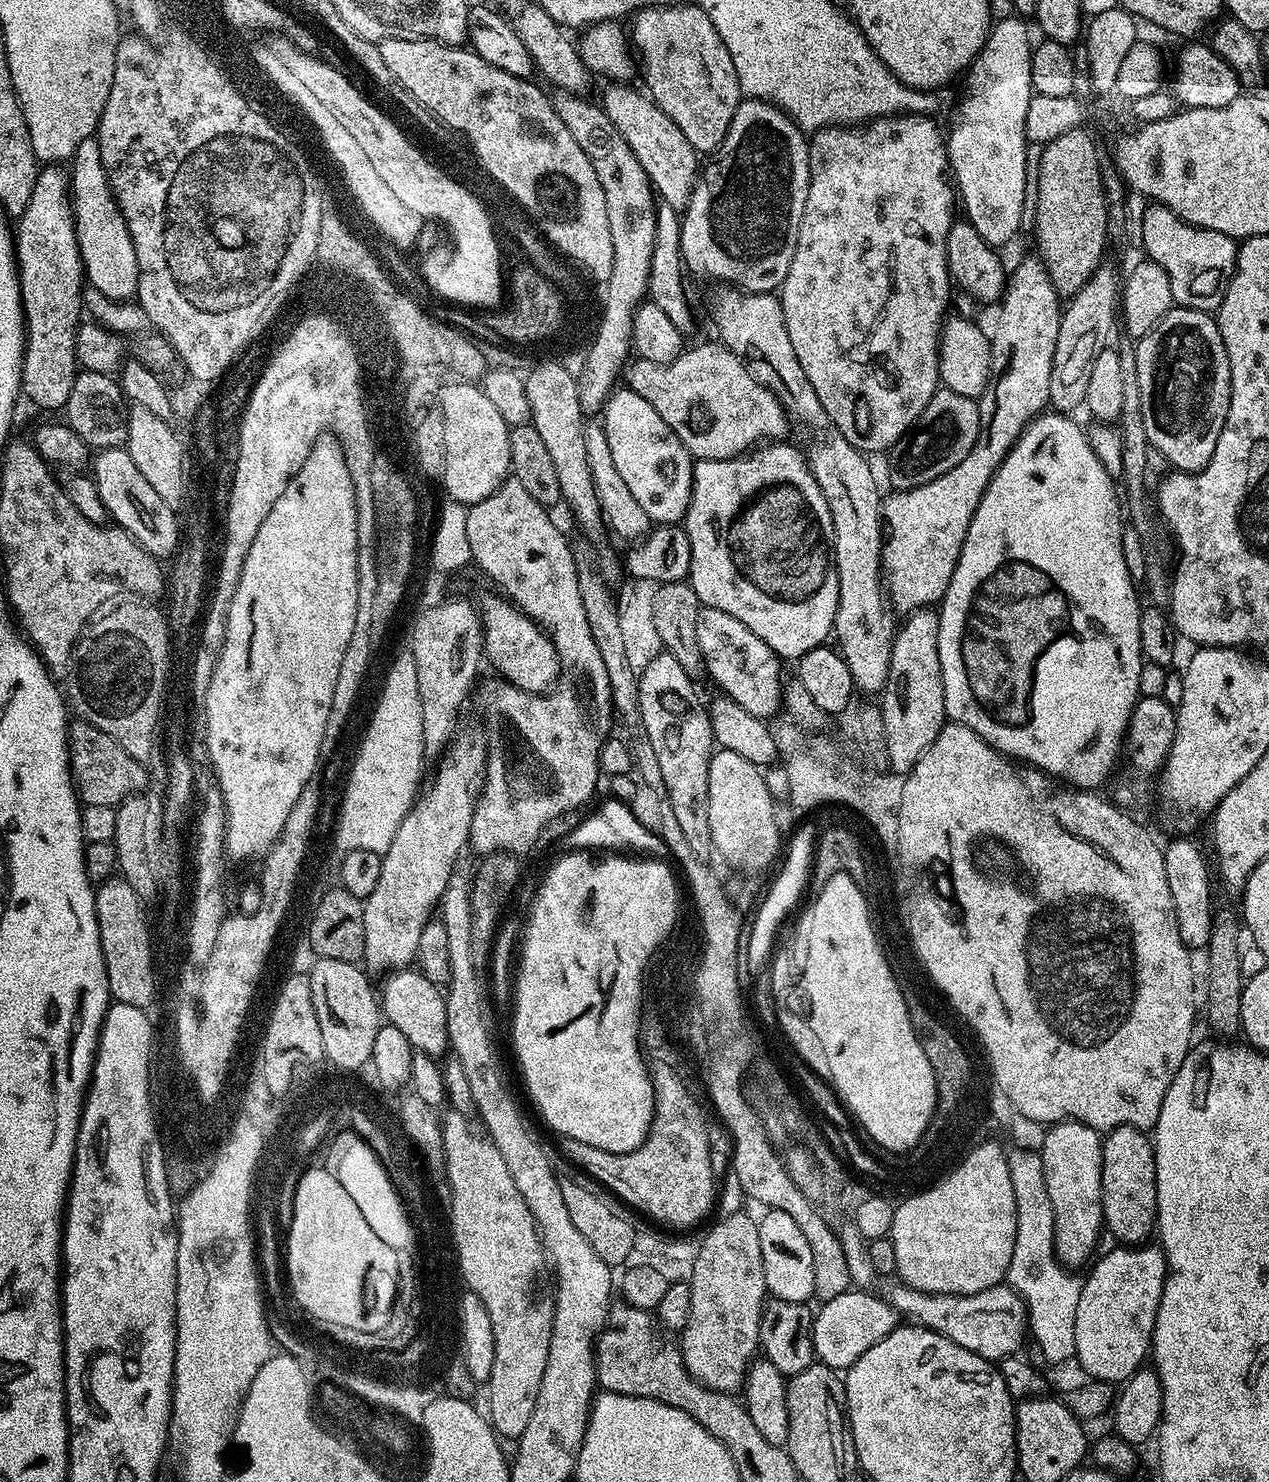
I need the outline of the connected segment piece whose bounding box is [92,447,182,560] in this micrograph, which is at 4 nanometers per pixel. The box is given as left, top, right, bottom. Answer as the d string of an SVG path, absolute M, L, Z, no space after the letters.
M123 447L101 449L92 460L92 477L99 497L117 527L129 533L156 559L166 560L176 554L182 534L180 526L178 530L175 509L156 493Z

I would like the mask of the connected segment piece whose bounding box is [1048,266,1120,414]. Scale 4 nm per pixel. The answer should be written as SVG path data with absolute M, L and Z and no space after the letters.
M1107 266L1097 268L1081 288L1076 291L1067 303L1063 305L1058 326L1058 342L1054 342L1054 366L1050 370L1050 398L1049 405L1061 414L1075 413L1076 407L1081 407L1086 398L1086 385L1090 383L1090 370L1094 366L1094 358L1098 358L1101 348L1105 347L1106 340L1100 332L1108 332L1118 324L1118 295L1120 280L1116 272Z

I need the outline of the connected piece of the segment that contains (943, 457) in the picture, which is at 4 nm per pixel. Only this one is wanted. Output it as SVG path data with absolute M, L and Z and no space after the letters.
M939 387L930 398L926 410L916 419L905 436L893 444L887 453L888 480L898 492L934 482L942 474L954 470L976 444L980 429L980 405L975 399L954 394L954 390Z

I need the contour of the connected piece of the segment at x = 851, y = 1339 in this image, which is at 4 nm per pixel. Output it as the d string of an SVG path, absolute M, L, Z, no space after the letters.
M849 1290L823 1301L812 1317L812 1341L816 1360L828 1368L847 1370L870 1346L882 1342L901 1323L902 1316L891 1304L868 1290Z

